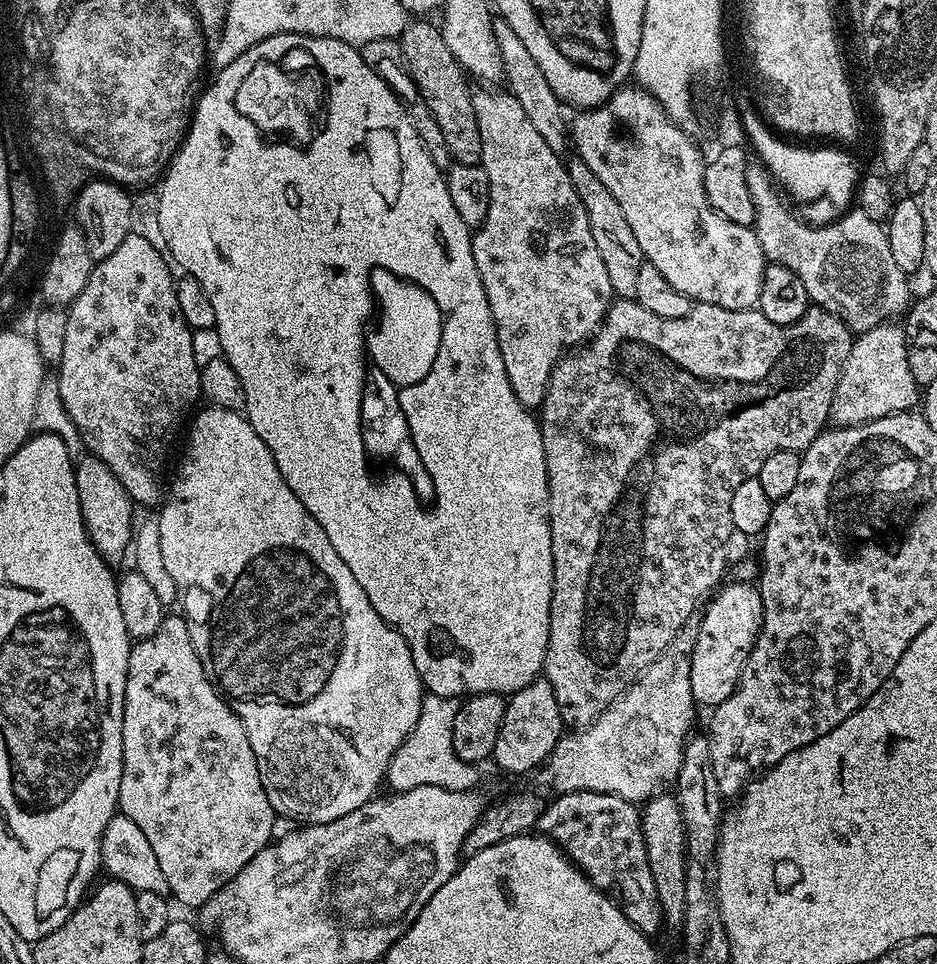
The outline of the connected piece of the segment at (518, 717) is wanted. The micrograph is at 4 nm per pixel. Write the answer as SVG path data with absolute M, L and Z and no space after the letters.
M543 678L531 680L522 686L522 690L507 697L502 726L498 730L498 742L494 742L490 757L491 763L496 763L504 772L528 772L536 767L539 769L551 756L561 735L560 707L550 682Z

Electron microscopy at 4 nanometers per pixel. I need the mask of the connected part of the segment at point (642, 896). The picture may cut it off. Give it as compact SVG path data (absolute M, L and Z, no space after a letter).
M566 792L557 795L555 799L540 815L539 835L548 837L602 895L609 896L638 931L649 938L655 937L655 932L662 928L662 913L660 899L655 893L654 880L651 878L650 864L647 862L640 826L641 811L637 805L626 798L605 792Z

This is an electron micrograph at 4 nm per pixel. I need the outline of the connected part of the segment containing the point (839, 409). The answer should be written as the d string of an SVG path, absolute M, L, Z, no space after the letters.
M899 323L879 324L870 330L859 333L852 341L852 349L840 371L840 377L834 390L830 420L835 427L849 428L855 424L868 424L883 416L892 416L895 412L915 409L918 404L918 385L914 374L910 374L908 361L908 338Z

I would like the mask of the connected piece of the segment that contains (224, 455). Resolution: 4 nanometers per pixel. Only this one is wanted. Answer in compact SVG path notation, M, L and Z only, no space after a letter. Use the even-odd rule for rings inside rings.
M208 406L205 409L205 412L195 413L196 421L188 432L188 449L180 460L180 469L177 470L176 477L173 480L171 477L170 491L166 499L158 508L160 511L158 539L162 545L162 563L166 565L170 578L174 578L178 604L184 607L182 615L190 630L190 642L202 666L205 670L210 669L224 699L232 705L242 726L246 726L246 738L250 738L250 750L254 750L266 798L270 798L270 806L275 810L277 817L289 816L292 820L300 820L296 822L304 826L334 822L358 810L367 800L373 799L379 793L376 791L379 790L380 784L382 788L385 783L390 758L394 758L398 746L402 746L410 730L418 722L426 689L420 680L418 670L414 670L410 646L404 641L402 634L398 634L396 628L391 628L378 614L378 610L370 606L366 590L358 586L358 578L350 574L350 566L346 566L346 562L338 558L338 550L330 546L326 530L322 530L322 526L314 522L310 510L306 510L306 506L298 502L294 490L286 486L286 478L282 478L278 470L274 454L270 454L270 450L266 450L266 442L262 442L262 438L254 434L254 426L250 426L248 417L239 412L232 412L228 408ZM339 624L337 637L332 636L332 628L338 627ZM328 644L332 648L340 644L333 664L328 661ZM312 680L324 680L324 685L320 689L312 688Z

